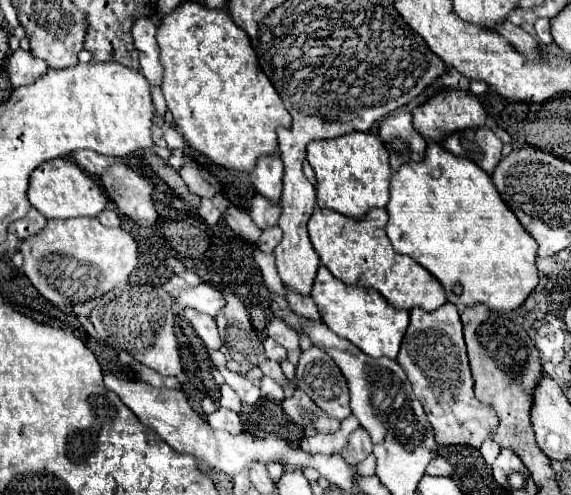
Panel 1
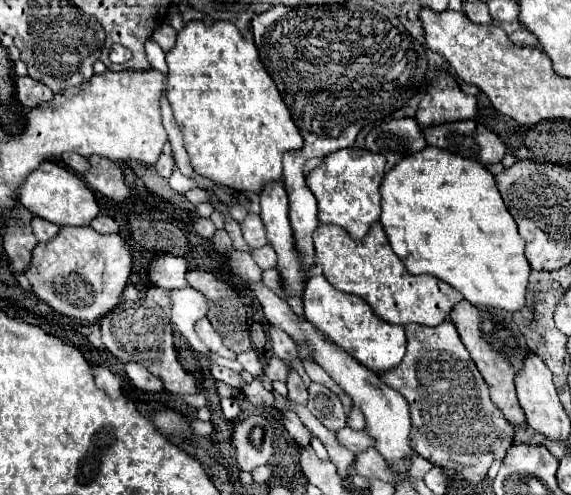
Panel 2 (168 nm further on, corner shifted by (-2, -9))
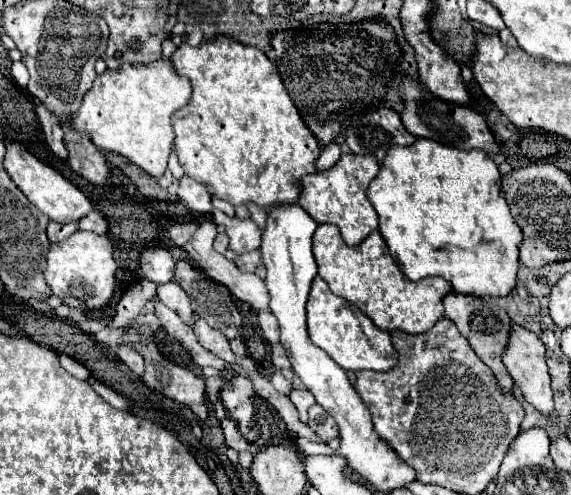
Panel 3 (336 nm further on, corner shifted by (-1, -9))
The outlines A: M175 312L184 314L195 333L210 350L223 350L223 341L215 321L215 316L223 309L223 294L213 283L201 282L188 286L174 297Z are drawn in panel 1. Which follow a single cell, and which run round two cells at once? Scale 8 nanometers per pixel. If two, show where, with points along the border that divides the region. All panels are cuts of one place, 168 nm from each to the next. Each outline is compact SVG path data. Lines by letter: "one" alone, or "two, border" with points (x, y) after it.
A: two, border (183, 313), (188, 308), (194, 308), (209, 314), (213, 318)

